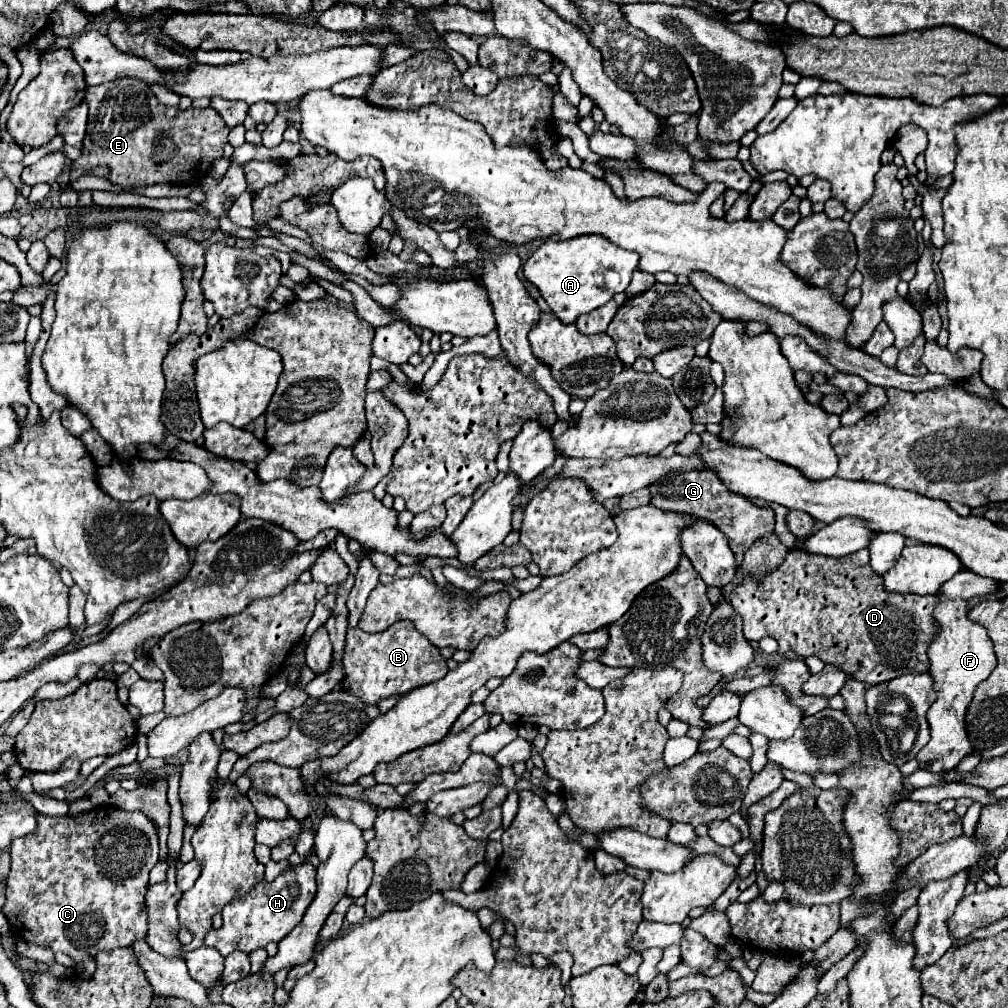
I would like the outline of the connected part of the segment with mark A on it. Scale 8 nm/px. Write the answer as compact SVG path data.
M582 235L568 241L552 239L552 243L542 243L524 263L522 273L538 287L542 299L562 323L576 323L580 315L588 315L606 305L616 293L622 293L636 271L636 263L636 253L620 249L600 239L600 235Z

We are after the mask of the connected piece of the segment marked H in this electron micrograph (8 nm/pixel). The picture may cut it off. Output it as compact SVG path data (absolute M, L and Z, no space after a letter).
M302 863L290 871L284 871L274 881L256 883L244 897L232 899L222 909L222 927L210 929L204 937L204 945L216 947L224 957L236 949L242 953L252 953L268 943L280 943L304 917L308 905L316 897L316 867L312 863Z

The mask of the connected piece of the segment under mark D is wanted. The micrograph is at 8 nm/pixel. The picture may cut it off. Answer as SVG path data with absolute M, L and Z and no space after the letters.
M790 549L782 565L766 573L760 581L744 577L740 585L730 593L732 607L744 619L744 637L748 641L760 641L762 637L774 637L778 641L778 653L786 655L794 651L798 657L818 657L826 665L834 665L856 681L866 685L886 683L890 679L928 671L928 647L936 637L936 623L932 611L938 603L934 595L892 595L884 591L882 577L870 567L868 551L860 549L852 555L832 559L822 555L808 555L802 549Z

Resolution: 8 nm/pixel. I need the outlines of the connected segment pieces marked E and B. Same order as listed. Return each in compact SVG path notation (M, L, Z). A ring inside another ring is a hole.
M114 79L112 83L88 87L84 101L90 107L90 115L82 155L72 165L74 175L84 175L96 165L108 165L110 181L120 185L198 183L210 171L212 161L222 157L222 147L230 133L212 107L188 107L182 111L162 103L154 105L154 93L140 79ZM202 119L208 119L204 135Z
M408 621L394 623L382 633L364 633L362 629L348 629L344 657L342 657L342 691L358 697L366 705L376 705L390 695L404 695L416 687L442 679L448 673L446 659L440 655L424 635Z

